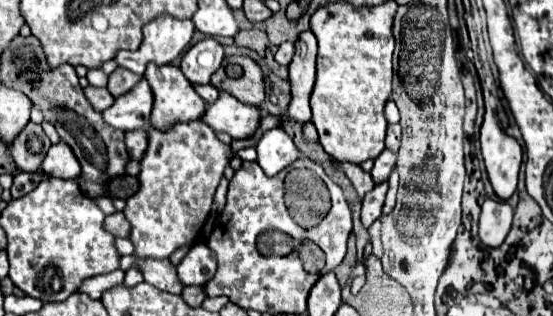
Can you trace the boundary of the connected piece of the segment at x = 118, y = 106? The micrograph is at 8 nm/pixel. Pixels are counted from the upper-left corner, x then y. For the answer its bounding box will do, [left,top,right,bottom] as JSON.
[101,79,153,131]

